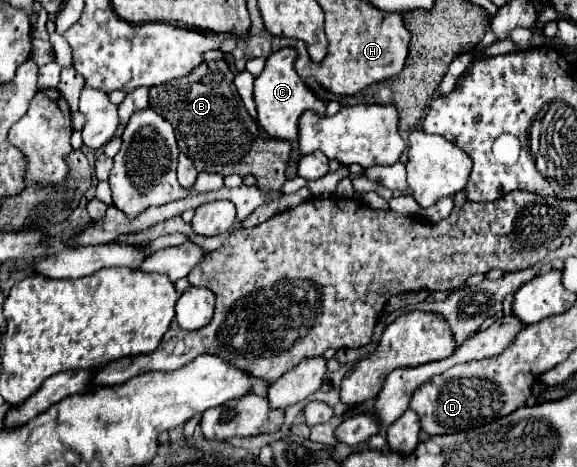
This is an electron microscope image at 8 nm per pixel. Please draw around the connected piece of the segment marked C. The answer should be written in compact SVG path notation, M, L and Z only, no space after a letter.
M285 47L267 57L263 73L255 79L255 103L257 103L257 121L259 125L275 139L285 139L295 143L299 137L299 117L303 111L311 109L319 115L325 115L327 103L317 99L317 95L303 83L295 71L297 49Z

